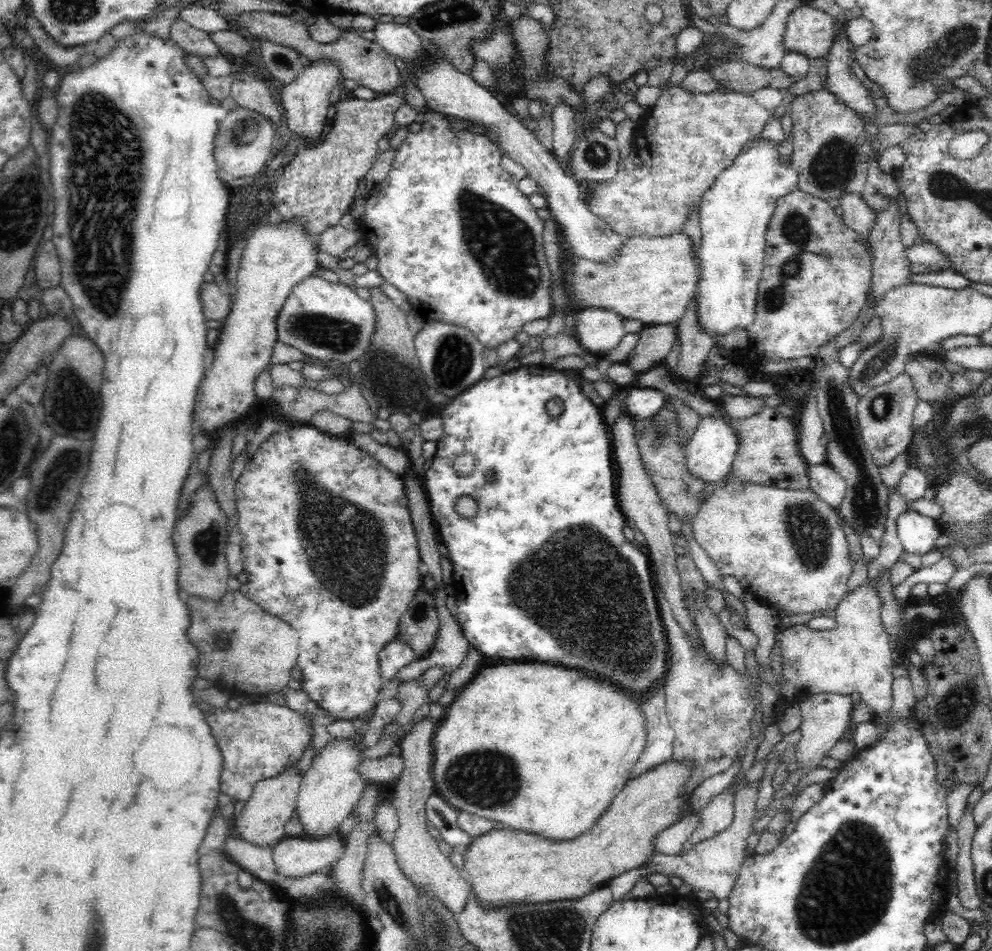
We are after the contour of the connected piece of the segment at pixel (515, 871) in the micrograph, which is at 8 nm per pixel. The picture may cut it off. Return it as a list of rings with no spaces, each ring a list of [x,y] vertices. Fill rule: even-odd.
[[[668,760],[651,771],[631,778],[625,787],[612,799],[612,804],[584,834],[572,840],[541,839],[528,832],[510,828],[492,829],[482,836],[475,837],[463,848],[464,882],[469,883],[471,896],[477,899],[486,911],[507,907],[506,904],[536,904],[557,900],[576,900],[586,896],[593,889],[605,886],[613,878],[634,868],[642,867],[655,852],[653,838],[665,828],[682,818],[681,785],[688,780],[689,763]]]

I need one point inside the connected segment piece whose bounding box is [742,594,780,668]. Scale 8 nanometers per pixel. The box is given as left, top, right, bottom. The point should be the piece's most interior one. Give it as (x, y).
(763, 622)

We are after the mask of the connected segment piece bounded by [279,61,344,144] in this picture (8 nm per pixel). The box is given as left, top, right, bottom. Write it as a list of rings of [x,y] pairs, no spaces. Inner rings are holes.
[[[316,61],[308,67],[303,67],[300,70],[300,74],[296,76],[291,84],[282,88],[282,96],[279,100],[282,100],[282,110],[286,110],[286,124],[288,124],[288,130],[296,136],[302,136],[302,138],[308,138],[306,142],[320,142],[322,139],[322,130],[325,130],[326,108],[330,108],[330,94],[336,87],[337,82],[342,82],[344,78],[341,76],[339,68],[329,61]]]

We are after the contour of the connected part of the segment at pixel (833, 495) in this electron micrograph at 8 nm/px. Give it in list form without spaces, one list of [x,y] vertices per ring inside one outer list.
[[[827,464],[808,466],[809,486],[825,504],[839,508],[846,496],[846,481]]]

